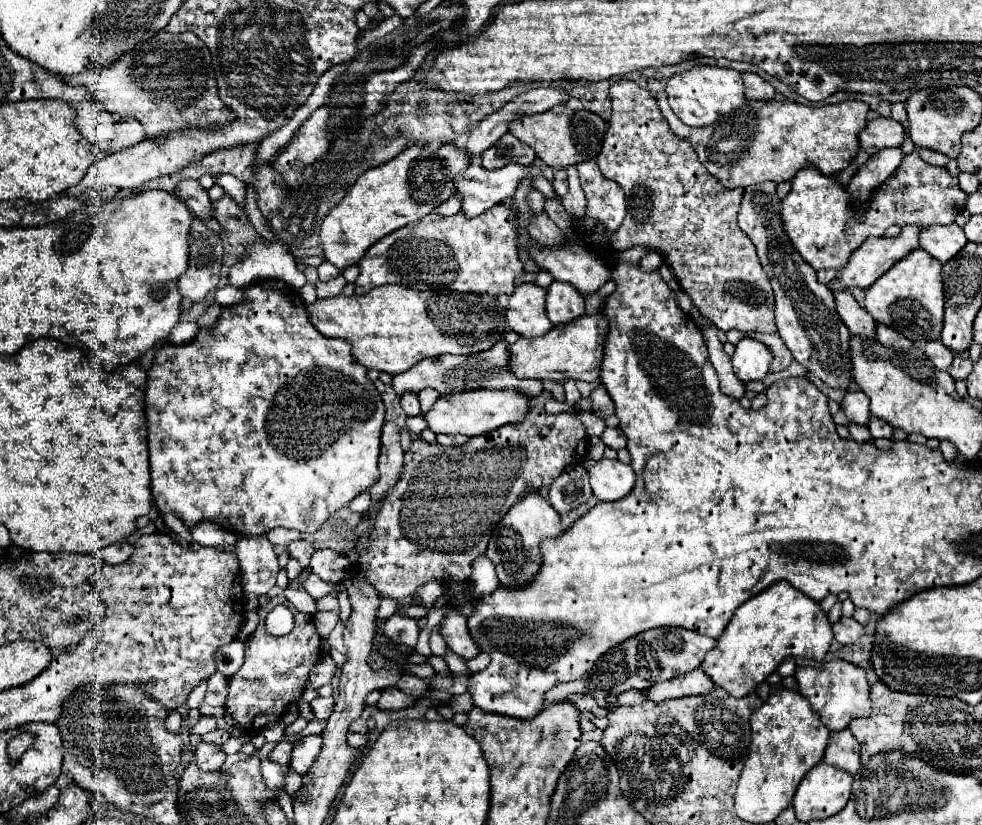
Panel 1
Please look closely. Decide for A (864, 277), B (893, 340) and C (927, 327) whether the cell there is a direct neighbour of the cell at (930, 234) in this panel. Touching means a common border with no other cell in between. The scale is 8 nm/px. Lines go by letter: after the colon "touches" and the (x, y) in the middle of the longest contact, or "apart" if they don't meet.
A: touches (918, 238)
B: apart
C: touches (931, 255)

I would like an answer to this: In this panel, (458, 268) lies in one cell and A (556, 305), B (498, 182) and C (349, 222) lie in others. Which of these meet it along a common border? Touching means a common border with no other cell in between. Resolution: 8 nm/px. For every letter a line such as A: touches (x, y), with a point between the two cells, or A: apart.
A: apart
B: touches (482, 213)
C: touches (390, 233)

